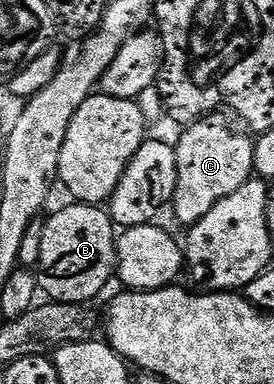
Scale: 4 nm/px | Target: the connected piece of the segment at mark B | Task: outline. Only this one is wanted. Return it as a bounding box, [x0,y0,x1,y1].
[38,202,117,304]

